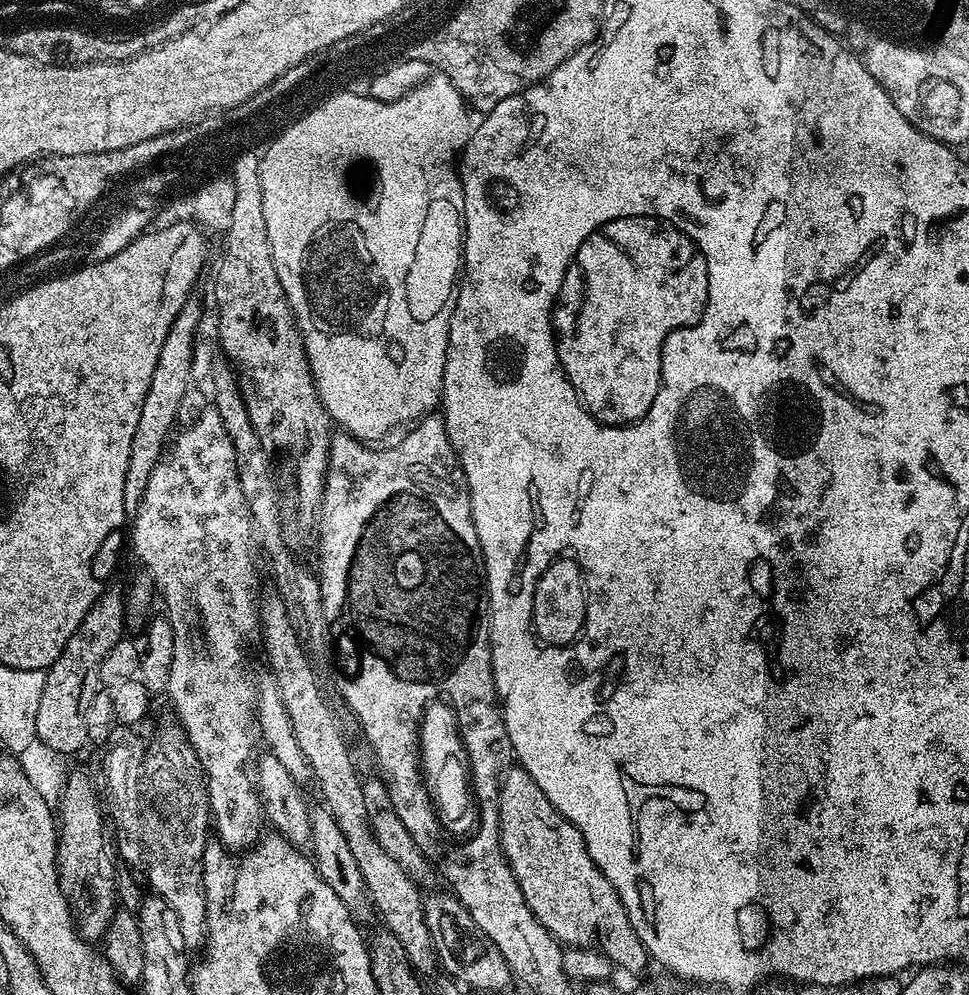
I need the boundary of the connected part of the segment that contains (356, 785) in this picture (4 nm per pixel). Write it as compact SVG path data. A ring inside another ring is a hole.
M276 594L266 596L263 597L258 610L260 635L264 638L267 667L278 682L293 736L311 765L313 779L322 794L323 805L330 810L338 828L345 835L350 850L353 851L373 909L378 910L385 922L385 929L392 932L402 943L413 969L419 975L426 976L434 970L437 971L438 961L433 940L429 936L429 928L424 922L423 893L404 868L377 842L370 813L368 814L366 796L357 774L354 773L352 756L329 706L322 698L318 680L310 664L311 659L302 645L299 631L295 629L294 621L286 614L285 606L279 597Z

